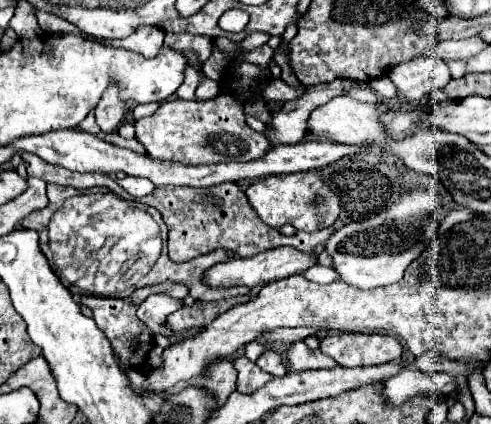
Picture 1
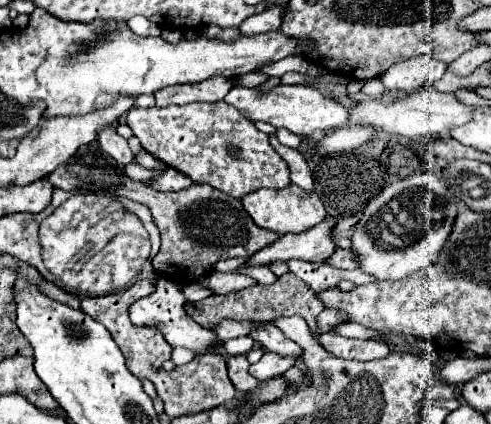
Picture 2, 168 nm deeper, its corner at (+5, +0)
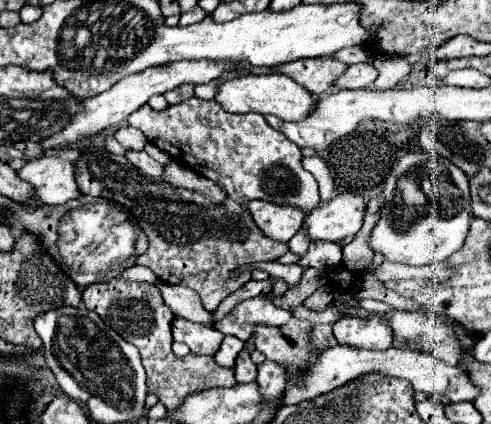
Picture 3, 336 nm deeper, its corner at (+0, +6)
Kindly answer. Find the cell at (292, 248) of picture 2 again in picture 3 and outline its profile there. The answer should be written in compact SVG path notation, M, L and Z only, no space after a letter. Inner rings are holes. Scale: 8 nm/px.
M348 190L332 198L330 202L314 208L306 216L308 238L338 242L346 236L354 236L362 228L366 216L366 200L356 190Z

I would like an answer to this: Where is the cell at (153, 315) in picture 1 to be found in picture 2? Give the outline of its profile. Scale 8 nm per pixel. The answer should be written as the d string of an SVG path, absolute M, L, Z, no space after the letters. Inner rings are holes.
M161 278L157 280L157 290L153 294L139 298L135 306L129 308L129 318L135 326L141 326L141 328L147 326L147 328L159 330L173 348L183 346L183 348L193 350L195 354L205 354L217 342L217 334L213 330L203 330L203 326L197 326L195 320L183 310L183 304L185 304L183 292L171 280Z

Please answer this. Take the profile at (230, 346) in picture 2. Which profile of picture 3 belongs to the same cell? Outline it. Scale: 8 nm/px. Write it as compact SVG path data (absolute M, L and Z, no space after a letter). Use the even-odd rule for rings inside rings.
M224 336L220 350L214 354L214 362L222 368L232 368L238 352L244 348L244 342L234 336Z

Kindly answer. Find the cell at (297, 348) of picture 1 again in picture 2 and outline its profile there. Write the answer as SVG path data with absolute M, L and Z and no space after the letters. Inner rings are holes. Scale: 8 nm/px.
M265 326L259 330L251 330L251 334L257 342L261 342L269 352L275 352L279 356L289 356L295 360L303 358L303 348L297 346L297 342L289 340L279 328L275 326Z

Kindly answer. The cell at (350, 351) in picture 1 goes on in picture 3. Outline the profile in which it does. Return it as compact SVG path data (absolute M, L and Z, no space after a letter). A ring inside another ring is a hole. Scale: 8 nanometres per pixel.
M342 316L334 324L334 336L340 344L368 350L392 346L392 326L380 316Z

